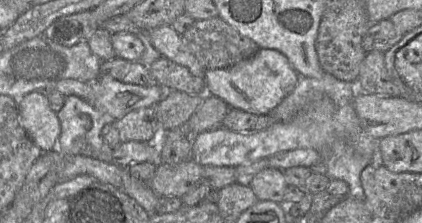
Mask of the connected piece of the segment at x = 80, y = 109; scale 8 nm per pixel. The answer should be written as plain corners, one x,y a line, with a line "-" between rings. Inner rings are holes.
74,95
66,96
64,106
57,113
57,116
61,125
57,146
58,151
65,155
83,154
83,156
97,158
101,161
112,162
112,148
104,141
102,129
107,123
116,120
108,118
90,103

